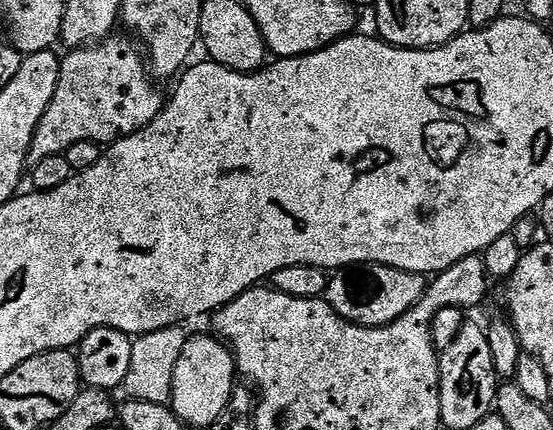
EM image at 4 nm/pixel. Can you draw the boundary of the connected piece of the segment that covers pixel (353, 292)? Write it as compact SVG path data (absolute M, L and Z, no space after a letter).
M361 263L332 274L327 280L325 298L338 315L358 327L384 327L409 313L427 292L427 285L428 280L417 273L380 263Z

